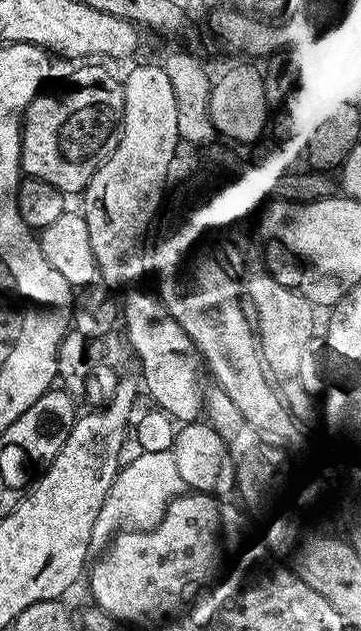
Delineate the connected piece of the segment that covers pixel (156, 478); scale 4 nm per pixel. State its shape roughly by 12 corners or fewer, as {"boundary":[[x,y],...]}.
{"boundary":[[171,450],[121,466],[91,550],[158,526],[185,489]]}

